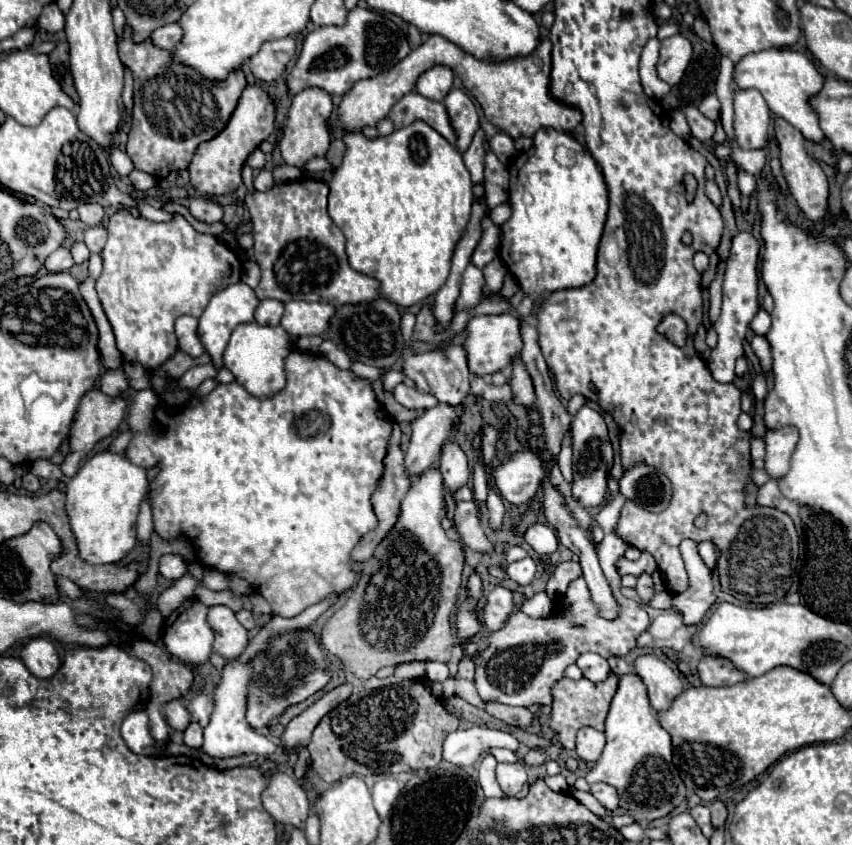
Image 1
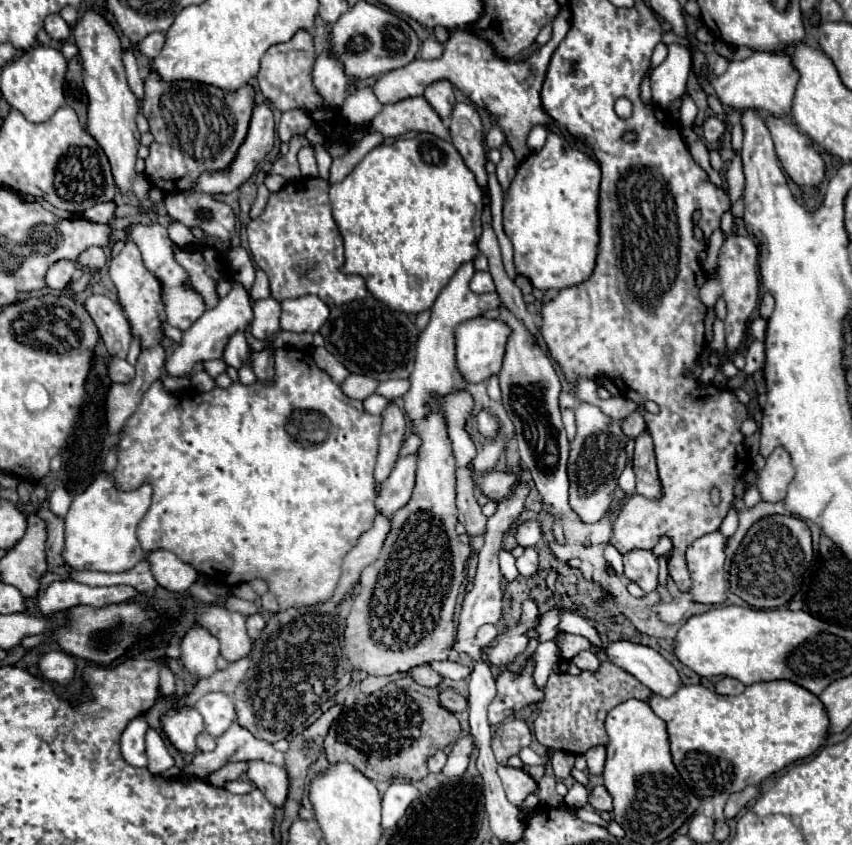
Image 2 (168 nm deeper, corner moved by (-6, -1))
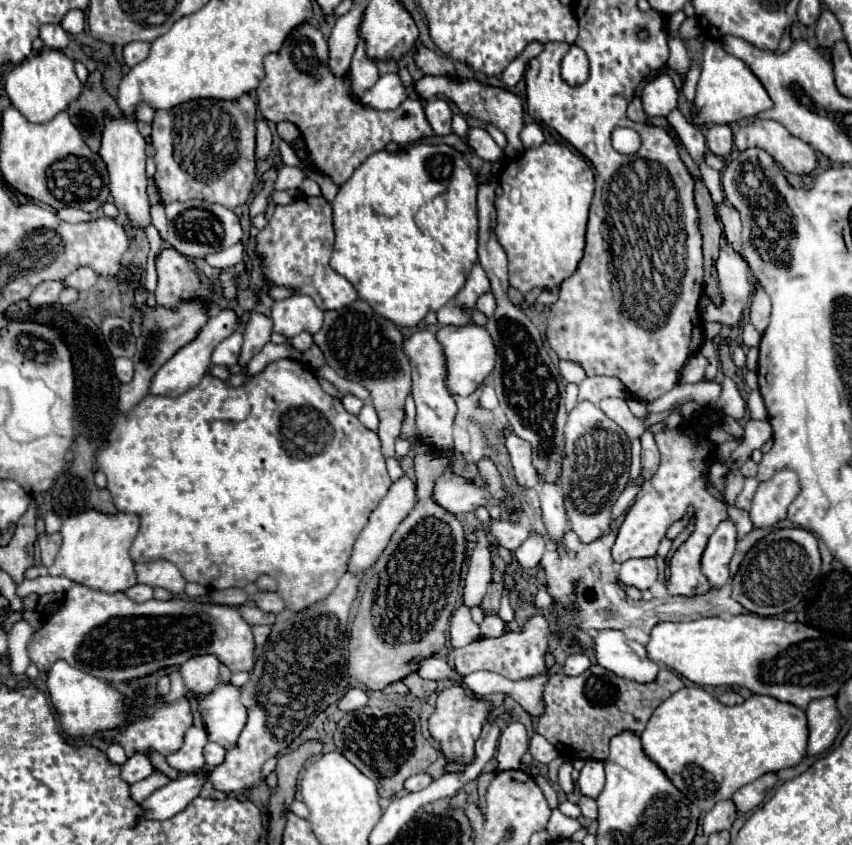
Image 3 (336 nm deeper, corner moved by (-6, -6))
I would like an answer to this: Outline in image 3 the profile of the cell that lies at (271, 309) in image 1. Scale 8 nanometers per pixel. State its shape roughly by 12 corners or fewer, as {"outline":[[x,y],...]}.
{"outline":[[251,312],[243,330],[239,364],[251,360],[271,340],[273,320]]}

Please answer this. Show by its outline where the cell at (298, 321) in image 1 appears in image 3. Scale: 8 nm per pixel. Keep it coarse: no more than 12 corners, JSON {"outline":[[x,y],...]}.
{"outline":[[309,296],[271,306],[273,330],[283,336],[315,334],[323,310]]}

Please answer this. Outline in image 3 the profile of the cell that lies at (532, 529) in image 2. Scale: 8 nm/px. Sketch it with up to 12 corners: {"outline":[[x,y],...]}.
{"outline":[[487,508],[475,512],[497,544],[515,552],[531,534],[529,526],[491,520]]}

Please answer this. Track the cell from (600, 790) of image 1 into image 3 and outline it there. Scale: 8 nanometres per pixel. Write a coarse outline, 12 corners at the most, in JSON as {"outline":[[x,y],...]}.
{"outline":[[581,796],[579,808],[587,820],[597,820],[597,800]]}

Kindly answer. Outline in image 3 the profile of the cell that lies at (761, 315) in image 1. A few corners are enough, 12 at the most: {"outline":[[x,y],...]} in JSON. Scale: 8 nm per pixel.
{"outline":[[747,324],[743,328],[743,344],[759,346],[761,332]]}

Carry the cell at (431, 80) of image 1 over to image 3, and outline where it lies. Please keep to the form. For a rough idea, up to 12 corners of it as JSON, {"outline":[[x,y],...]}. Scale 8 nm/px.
{"outline":[[443,98],[427,100],[425,114],[439,136],[451,134],[451,108]]}

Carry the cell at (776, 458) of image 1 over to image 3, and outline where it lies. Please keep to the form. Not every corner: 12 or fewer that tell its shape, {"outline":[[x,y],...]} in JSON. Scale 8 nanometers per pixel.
{"outline":[[777,470],[757,486],[753,526],[773,526],[799,494],[797,474]]}

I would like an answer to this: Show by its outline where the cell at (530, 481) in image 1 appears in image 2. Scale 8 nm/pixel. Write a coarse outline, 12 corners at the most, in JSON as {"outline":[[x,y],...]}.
{"outline":[[469,465],[471,479],[493,501],[505,499],[519,481],[513,473],[477,473]]}

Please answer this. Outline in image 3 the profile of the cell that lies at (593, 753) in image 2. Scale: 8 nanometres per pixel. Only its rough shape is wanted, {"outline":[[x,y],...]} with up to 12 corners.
{"outline":[[587,760],[577,780],[585,796],[597,798],[605,784],[603,762]]}

